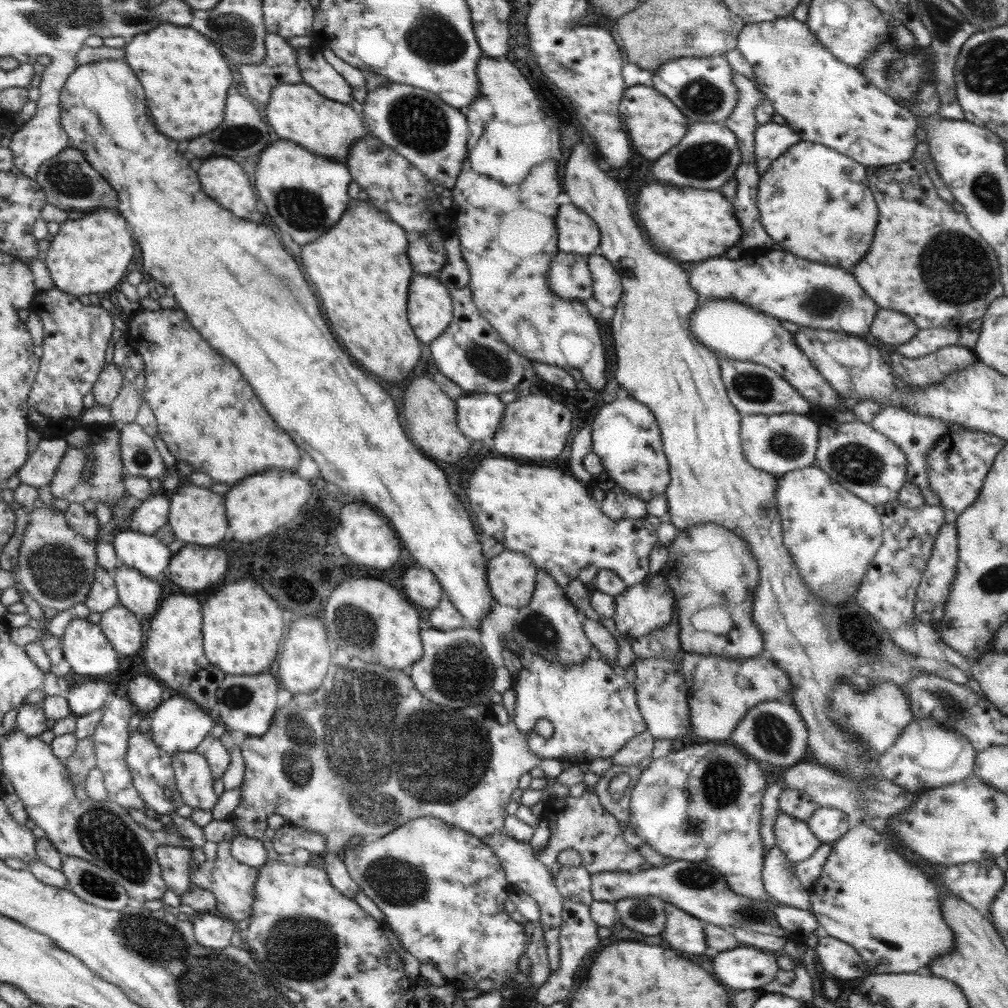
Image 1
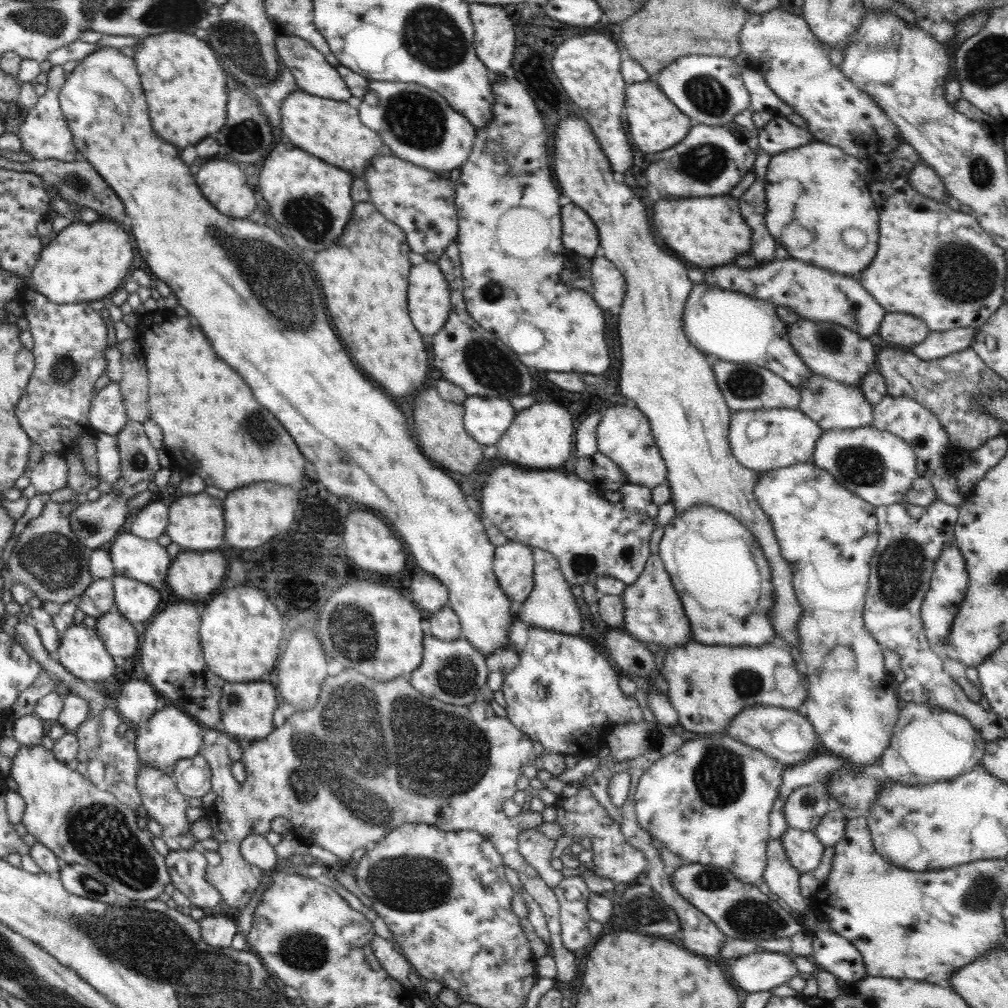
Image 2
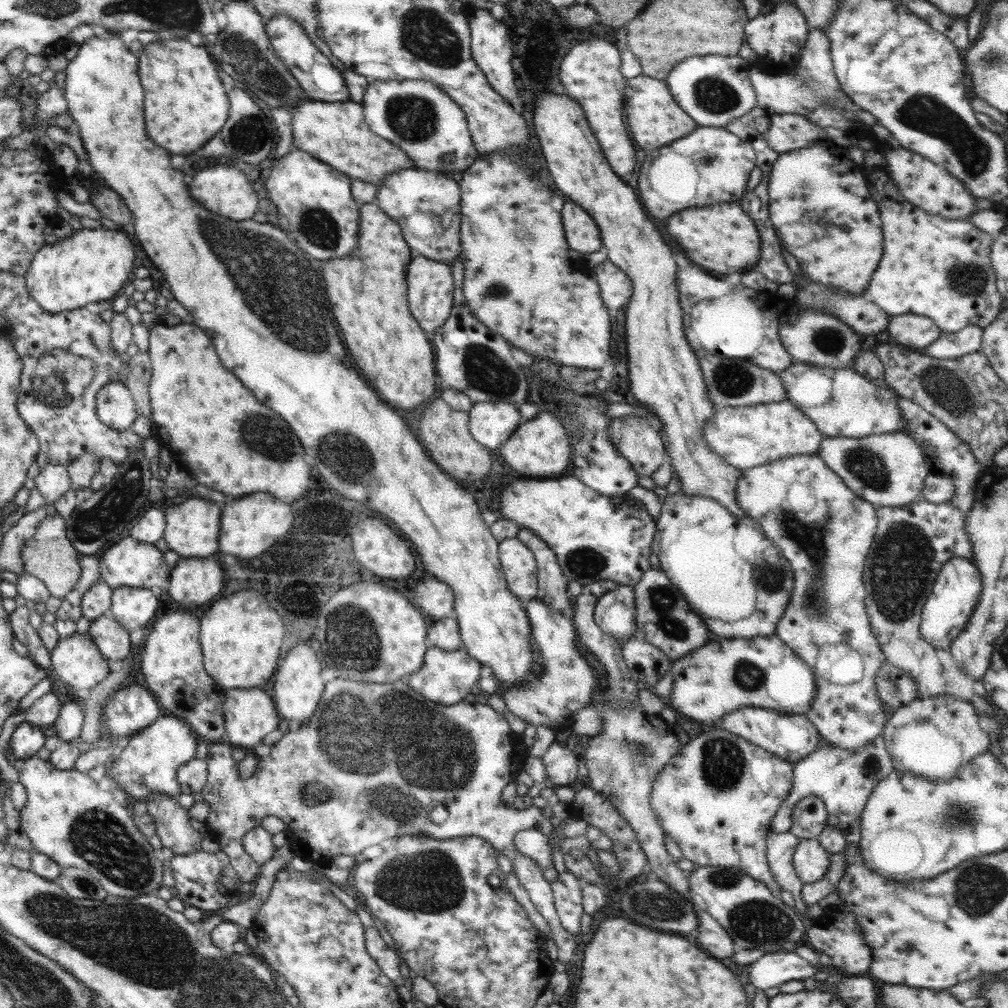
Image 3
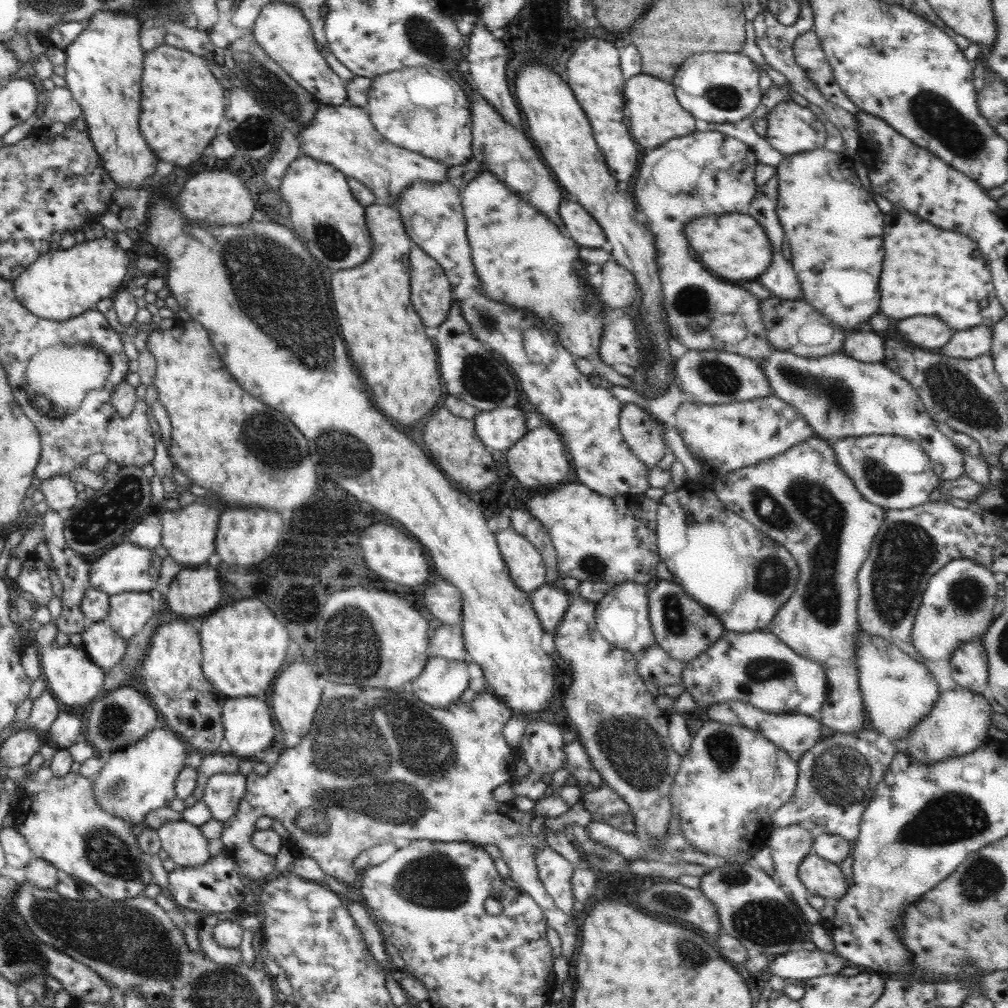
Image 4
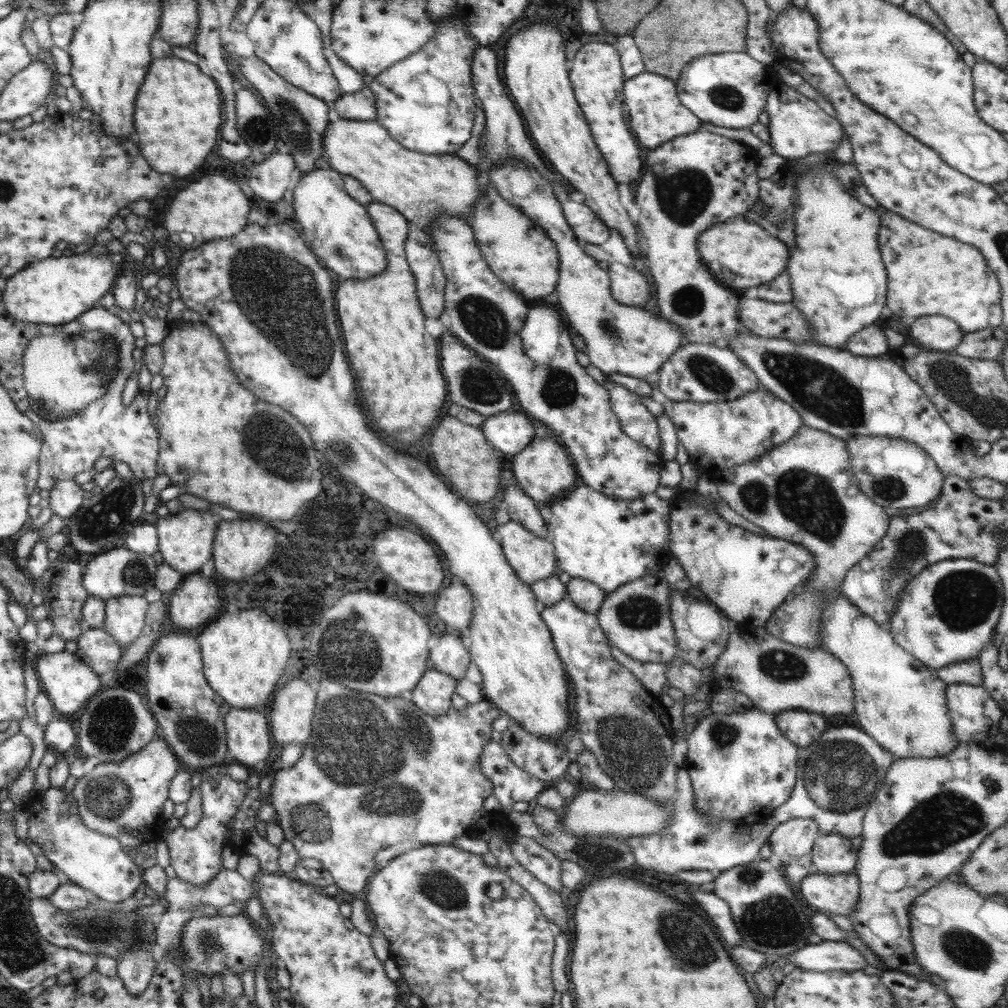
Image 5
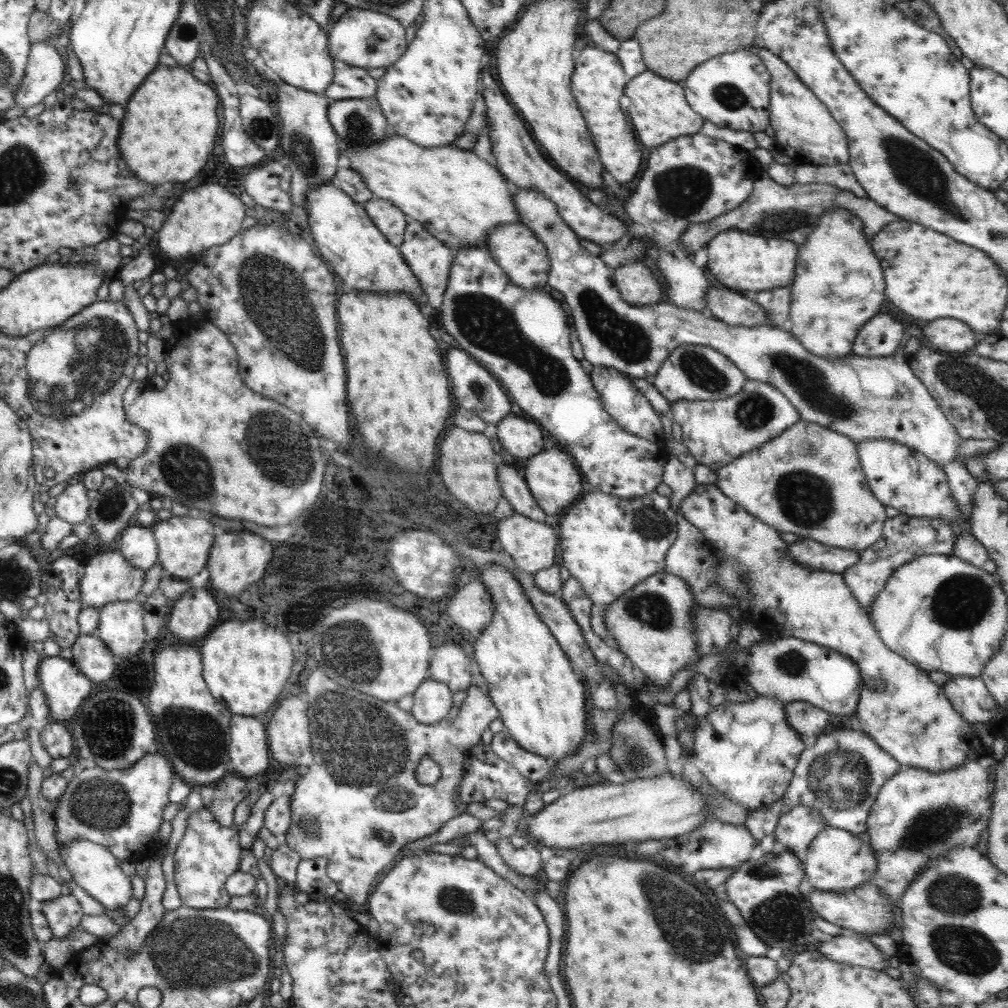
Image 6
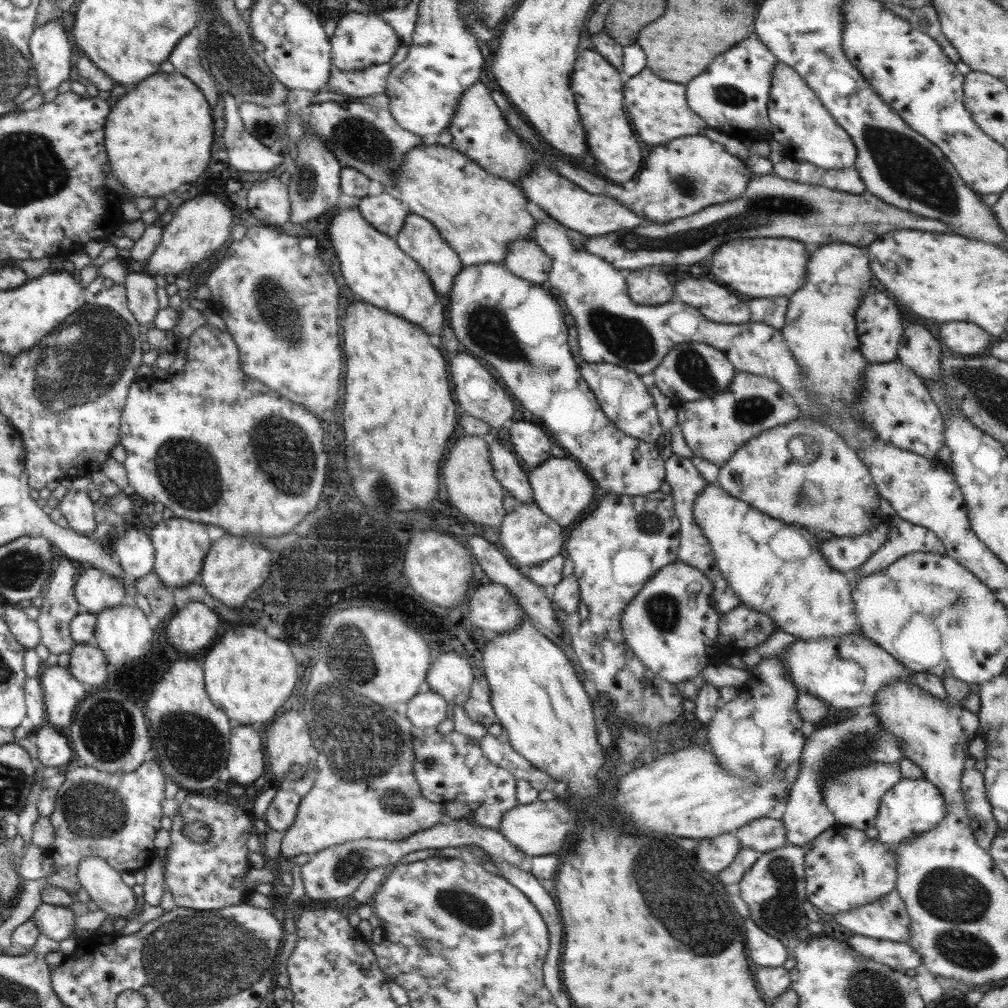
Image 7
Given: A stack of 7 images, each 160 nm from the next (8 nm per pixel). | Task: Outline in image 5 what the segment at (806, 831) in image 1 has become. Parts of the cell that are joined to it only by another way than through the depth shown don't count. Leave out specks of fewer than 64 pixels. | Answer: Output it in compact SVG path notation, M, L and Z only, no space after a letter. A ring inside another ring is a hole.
M814 872L807 874L798 884L797 893L804 903L815 906L820 913L842 914L851 918L855 902L859 899L860 881L854 873L820 874Z

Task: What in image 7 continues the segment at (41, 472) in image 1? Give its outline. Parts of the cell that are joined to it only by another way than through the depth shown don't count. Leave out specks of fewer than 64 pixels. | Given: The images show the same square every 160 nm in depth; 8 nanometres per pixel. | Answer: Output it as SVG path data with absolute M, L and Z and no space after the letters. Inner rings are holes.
M89 475L74 477L67 494L57 505L57 509L66 518L68 527L87 537L90 537L98 526L93 516L94 503L88 496L90 487Z

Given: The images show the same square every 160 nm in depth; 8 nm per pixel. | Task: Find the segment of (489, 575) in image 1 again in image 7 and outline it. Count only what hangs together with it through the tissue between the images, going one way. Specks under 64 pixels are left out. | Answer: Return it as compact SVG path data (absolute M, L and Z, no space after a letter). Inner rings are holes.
M521 503L518 508L505 515L502 526L500 526L500 543L508 552L511 562L520 567L532 567L561 555L562 546L564 546L563 529L558 522L540 510L536 503Z

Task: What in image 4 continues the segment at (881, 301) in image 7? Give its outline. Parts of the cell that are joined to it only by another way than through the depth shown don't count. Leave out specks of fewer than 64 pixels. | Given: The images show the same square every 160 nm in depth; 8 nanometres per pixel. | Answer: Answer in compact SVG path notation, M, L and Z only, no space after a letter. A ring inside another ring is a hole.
M852 330L845 336L842 352L860 362L881 362L885 355L884 341L872 330Z

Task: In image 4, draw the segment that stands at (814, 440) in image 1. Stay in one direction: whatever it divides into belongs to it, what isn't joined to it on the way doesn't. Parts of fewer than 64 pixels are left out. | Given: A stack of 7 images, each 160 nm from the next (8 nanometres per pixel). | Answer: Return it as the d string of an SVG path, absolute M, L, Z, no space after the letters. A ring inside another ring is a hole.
M773 394L726 404L682 402L676 410L676 432L694 456L703 458L718 472L738 470L774 458L815 435L808 421L791 404Z

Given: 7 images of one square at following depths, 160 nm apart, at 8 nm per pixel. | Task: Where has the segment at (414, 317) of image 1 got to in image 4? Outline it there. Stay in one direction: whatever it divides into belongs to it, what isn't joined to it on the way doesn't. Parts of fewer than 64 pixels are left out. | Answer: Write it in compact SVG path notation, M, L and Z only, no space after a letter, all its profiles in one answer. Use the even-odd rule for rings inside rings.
M414 243L409 252L411 264L411 305L424 326L438 326L446 321L453 305L453 288L443 268Z

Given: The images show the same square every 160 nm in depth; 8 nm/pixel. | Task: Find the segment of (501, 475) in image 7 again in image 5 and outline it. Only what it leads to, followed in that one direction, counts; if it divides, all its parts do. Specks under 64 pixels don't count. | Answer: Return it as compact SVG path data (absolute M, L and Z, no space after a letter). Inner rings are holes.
M519 485L508 486L501 496L504 496L502 500L508 505L511 522L518 522L538 538L546 538L548 523L544 523L544 518L533 498L530 498Z

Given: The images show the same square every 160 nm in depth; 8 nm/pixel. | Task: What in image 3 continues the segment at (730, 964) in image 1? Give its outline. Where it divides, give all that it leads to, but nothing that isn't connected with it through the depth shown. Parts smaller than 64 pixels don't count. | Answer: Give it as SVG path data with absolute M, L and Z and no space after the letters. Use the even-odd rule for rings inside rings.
M793 948L775 953L764 953L750 965L748 976L758 991L780 986L787 980L803 981L812 978L820 968L810 965Z

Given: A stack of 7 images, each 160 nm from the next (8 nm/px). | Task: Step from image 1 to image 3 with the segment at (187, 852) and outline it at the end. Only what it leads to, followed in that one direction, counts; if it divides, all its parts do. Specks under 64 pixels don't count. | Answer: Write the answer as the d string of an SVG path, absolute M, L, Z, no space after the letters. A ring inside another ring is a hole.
M221 849L216 853L200 850L190 854L173 854L169 867L174 877L174 888L178 890L180 900L186 906L196 906L204 913L218 913L220 909L230 906L232 894L223 884L219 884L219 878L224 877L222 867L229 864L228 855Z

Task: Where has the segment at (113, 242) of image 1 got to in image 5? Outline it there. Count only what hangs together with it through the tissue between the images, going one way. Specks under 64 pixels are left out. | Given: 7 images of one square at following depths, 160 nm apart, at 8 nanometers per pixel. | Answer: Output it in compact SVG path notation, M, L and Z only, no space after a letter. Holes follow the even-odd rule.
M66 252L61 257L48 257L7 278L2 302L8 316L18 322L35 326L58 326L72 322L110 292L123 266L114 264L109 256L85 252Z

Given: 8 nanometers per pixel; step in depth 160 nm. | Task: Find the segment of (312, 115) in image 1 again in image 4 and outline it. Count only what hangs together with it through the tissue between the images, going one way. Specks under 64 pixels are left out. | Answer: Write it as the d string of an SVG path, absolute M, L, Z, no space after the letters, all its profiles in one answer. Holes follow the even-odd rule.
M350 104L320 105L314 118L299 130L298 135L303 154L315 161L325 162L347 178L366 185L375 194L376 202L382 205L394 207L399 194L410 184L448 181L450 168L386 140L374 128L366 109L362 107Z

